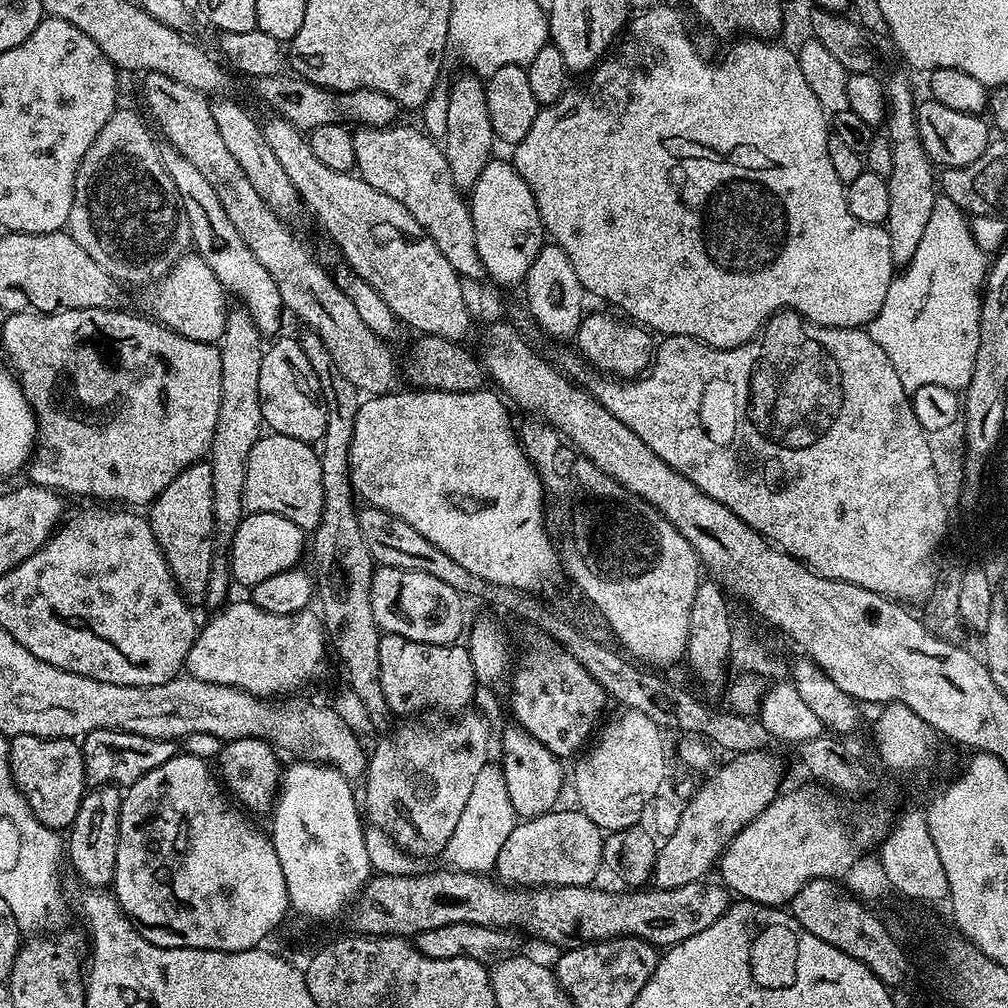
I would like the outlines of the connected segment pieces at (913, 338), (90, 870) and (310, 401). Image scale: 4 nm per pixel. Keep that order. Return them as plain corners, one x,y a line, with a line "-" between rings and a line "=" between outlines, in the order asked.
937,195
930,222
926,222
926,230
922,234
922,242
918,250
914,250
914,258
903,265
901,272
904,273
901,276
900,273
893,275
890,290
886,290
886,298
882,302
882,310
878,310
866,328
872,341
882,346
886,358
890,358
890,366
898,370
898,378
904,388
915,390
922,386
946,386
957,390
967,389
978,354
980,306
989,267
986,253
971,236
969,217
961,208
954,206
950,198
=
92,786
87,789
78,806
78,814
71,828
66,832
66,860
72,863
76,876
88,890
104,890
109,887
114,878
114,866
118,862
118,826
120,825
120,802
122,792
116,786
=
283,336
273,339
265,347
262,371
258,373
258,398
262,406
262,418
272,432
315,445
323,441
326,434
328,404
324,401
324,385
318,369
310,366
310,358
302,354
299,339
292,337
291,340
290,337

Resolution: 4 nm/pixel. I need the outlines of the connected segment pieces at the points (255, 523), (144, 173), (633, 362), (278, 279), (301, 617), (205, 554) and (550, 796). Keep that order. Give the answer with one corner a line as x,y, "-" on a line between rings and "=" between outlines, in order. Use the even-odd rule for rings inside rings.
253,512
245,515
235,532
231,533
232,549
226,552
230,576
245,586
258,582
266,582
266,578
274,578
274,574
289,572
301,563
300,555
306,552
305,529
294,526
290,518
282,518
278,514
=
123,108
112,113
78,166
66,230
106,274
127,286
163,281
192,248
192,235
178,190
158,158
153,129
143,115
=
589,311
578,326
574,345
593,364
597,373
617,378
636,378
652,366
654,336
649,329
619,315
=
154,72
145,75
143,80
144,104
148,107
150,120
152,115
151,123
158,132
160,127
159,135
171,142
214,187
223,210
229,215
243,242
250,247
250,252
258,262
270,271
274,282
278,283
285,309
291,315
298,316
305,327
322,338
330,352
330,362
361,393
373,396
393,391
397,387
398,364
397,361
395,364
387,346
389,343
370,330
370,326
359,317
354,302
338,287
335,277
312,258
303,244
286,228
287,223
276,216
259,197
234,154
223,144
209,97
198,90
190,90
190,86
182,86
182,82
174,82
174,78
166,74
=
247,599
240,600
237,604
232,603
225,603
213,615
217,616
205,628
203,625
197,631
196,641
188,651
187,675
202,682
241,688
252,696
272,698
277,694
295,693
292,692
295,688
300,688
307,680
316,680
323,674
324,659
327,658
329,649
326,647
326,633
322,627
321,617
315,611
312,613
312,610
305,610
279,616
266,614
266,610
254,606
=
197,462
182,470
178,478
174,478
174,482
170,482
170,486
166,486
166,490
162,490
162,494
152,501
146,519
172,571
176,589
189,602
203,601
208,595
212,573
212,539
218,536
211,463
=
511,726
504,733
499,733
498,748
504,751
502,767
506,778
506,794
514,806
517,817
531,818
553,811
560,800
560,791
564,788
564,772
560,769
561,761
550,750
518,726

